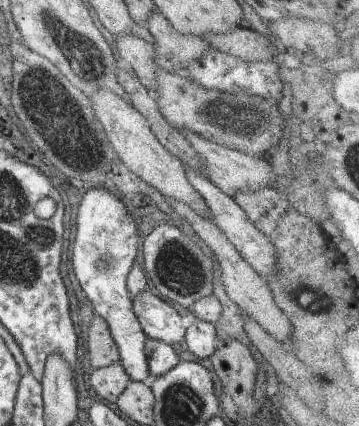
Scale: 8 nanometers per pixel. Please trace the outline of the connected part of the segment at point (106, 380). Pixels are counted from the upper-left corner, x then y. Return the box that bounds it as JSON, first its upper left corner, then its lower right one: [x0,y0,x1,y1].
[90,364,131,404]

